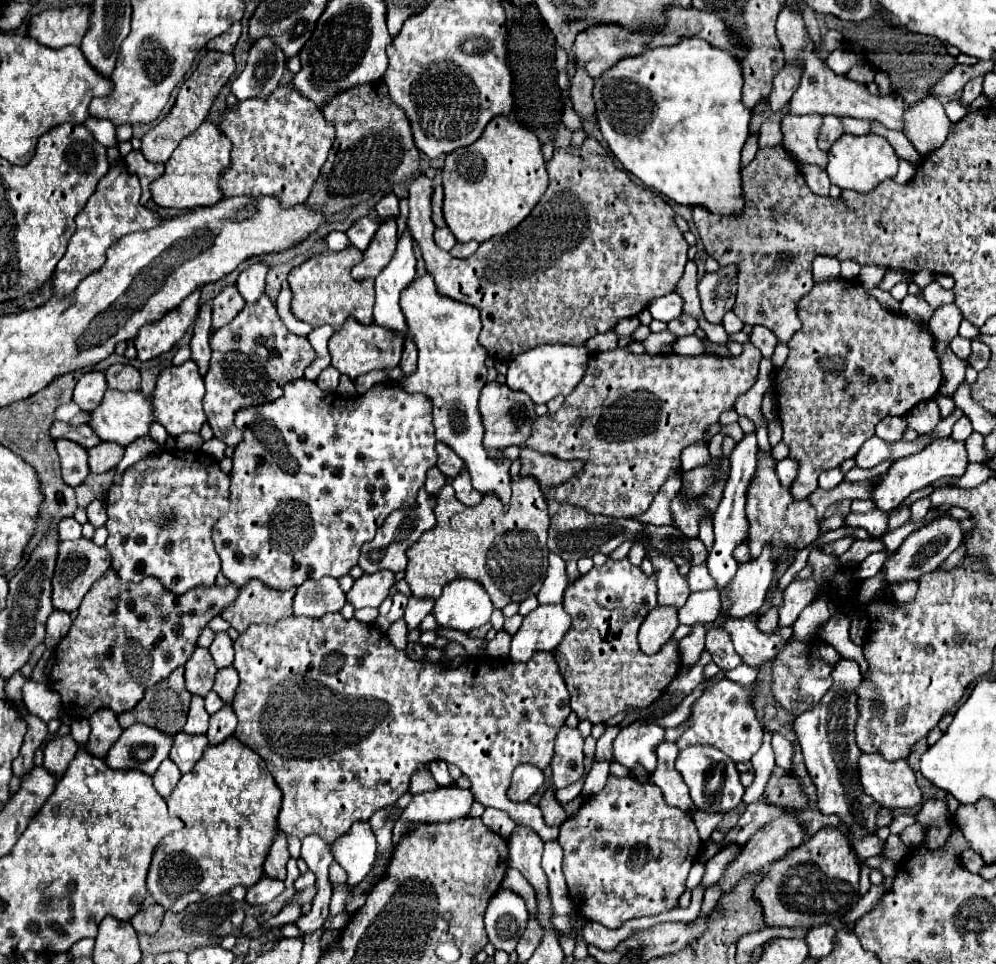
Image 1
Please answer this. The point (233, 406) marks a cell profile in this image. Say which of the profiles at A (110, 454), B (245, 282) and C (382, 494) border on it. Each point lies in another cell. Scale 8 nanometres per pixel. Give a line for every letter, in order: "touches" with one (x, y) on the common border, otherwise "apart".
A: apart
B: touches (255, 301)
C: touches (256, 406)

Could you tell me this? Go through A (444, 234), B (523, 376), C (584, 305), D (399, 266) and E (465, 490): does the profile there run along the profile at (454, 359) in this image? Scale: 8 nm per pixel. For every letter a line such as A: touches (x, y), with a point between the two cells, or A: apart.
A: apart
B: apart
C: touches (464, 303)
D: touches (402, 309)
E: touches (471, 483)

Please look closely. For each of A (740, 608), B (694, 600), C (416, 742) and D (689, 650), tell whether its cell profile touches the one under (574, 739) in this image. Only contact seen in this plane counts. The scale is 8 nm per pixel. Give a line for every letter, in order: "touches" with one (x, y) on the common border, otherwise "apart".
A: apart
B: apart
C: touches (553, 744)
D: apart

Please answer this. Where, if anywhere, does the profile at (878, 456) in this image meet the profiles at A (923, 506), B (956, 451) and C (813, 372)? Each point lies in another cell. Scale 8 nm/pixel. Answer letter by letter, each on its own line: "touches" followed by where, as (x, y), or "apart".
A: apart
B: touches (914, 453)
C: touches (862, 444)

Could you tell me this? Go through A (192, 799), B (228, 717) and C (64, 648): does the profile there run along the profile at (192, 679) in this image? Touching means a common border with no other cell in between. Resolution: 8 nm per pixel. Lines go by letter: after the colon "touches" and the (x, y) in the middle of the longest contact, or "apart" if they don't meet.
A: apart
B: apart
C: touches (190, 657)

